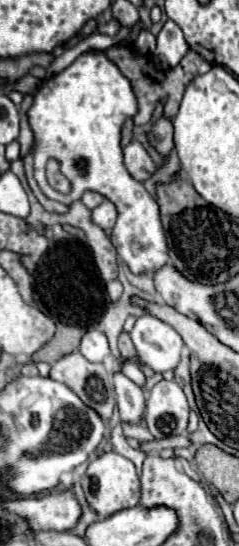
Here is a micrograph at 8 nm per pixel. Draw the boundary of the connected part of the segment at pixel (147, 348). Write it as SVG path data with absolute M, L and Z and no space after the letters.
M151 314L139 316L129 336L141 362L145 362L155 372L173 370L185 346L181 336L169 324Z

